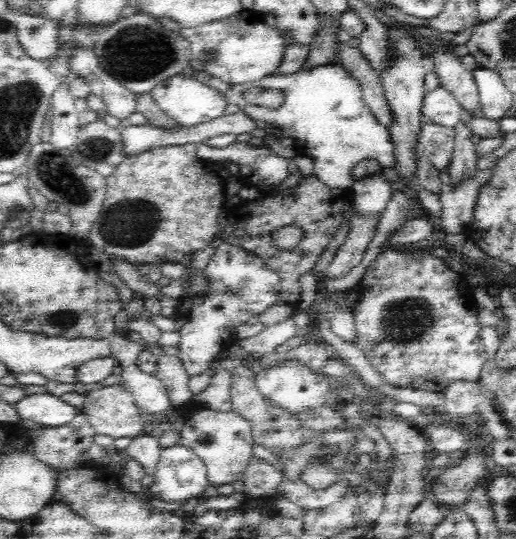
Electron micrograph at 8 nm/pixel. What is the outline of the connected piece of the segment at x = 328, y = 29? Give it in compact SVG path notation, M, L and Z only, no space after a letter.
M318 16L308 62L302 70L338 63L338 50L346 38L340 21L339 16Z

